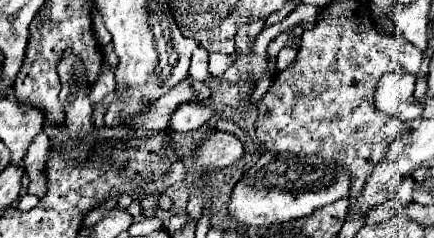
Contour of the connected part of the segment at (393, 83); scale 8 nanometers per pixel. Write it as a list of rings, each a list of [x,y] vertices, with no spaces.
[[[386,74],[378,80],[374,104],[376,110],[386,112],[390,116],[396,116],[398,104],[408,102],[414,96],[414,84],[416,76],[412,74]]]

